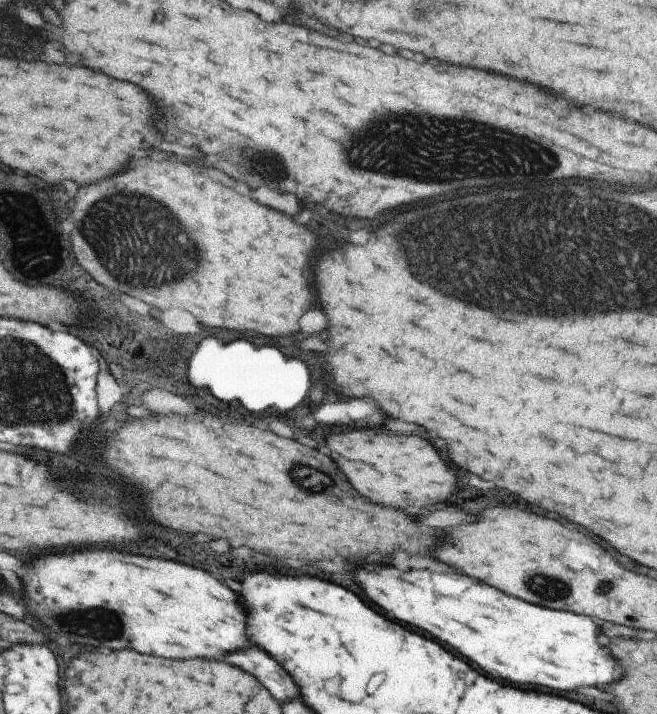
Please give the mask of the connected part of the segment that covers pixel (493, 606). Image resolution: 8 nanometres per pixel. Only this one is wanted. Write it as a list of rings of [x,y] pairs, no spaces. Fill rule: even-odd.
[[[381,568],[381,570],[357,570],[355,582],[365,590],[365,594],[375,600],[375,604],[381,610],[387,610],[397,622],[409,626],[419,626],[419,630],[427,632],[441,644],[455,650],[455,654],[467,658],[467,662],[481,672],[485,670],[491,676],[499,676],[503,680],[509,680],[511,686],[517,688],[537,688],[543,686],[549,692],[565,694],[575,692],[577,688],[597,688],[597,686],[609,686],[623,678],[625,670],[623,666],[609,654],[607,640],[601,640],[599,626],[589,620],[587,616],[575,616],[569,612],[549,610],[541,606],[527,604],[523,600],[505,596],[503,592],[477,582],[475,578],[467,578],[461,574],[433,574],[429,570],[407,570],[399,572],[395,568]]]

